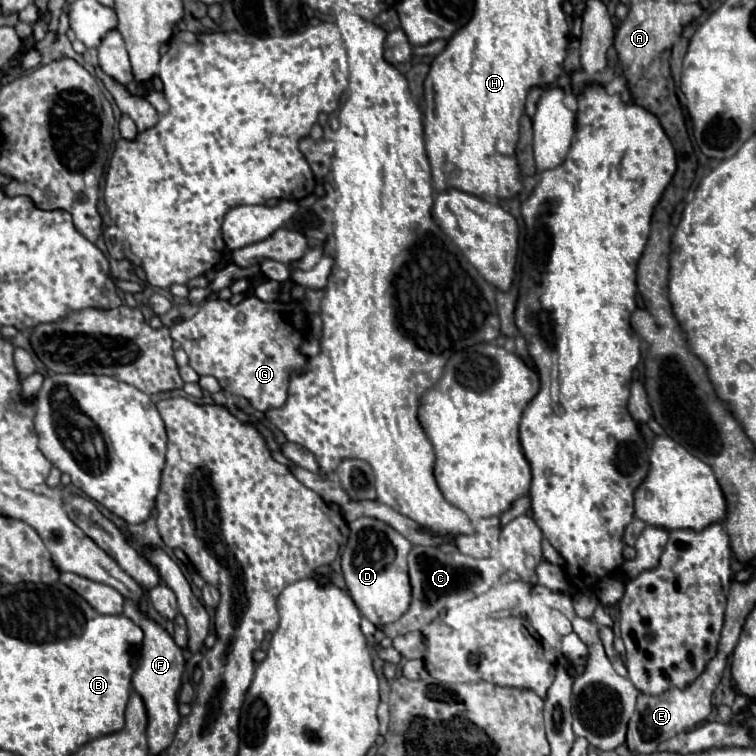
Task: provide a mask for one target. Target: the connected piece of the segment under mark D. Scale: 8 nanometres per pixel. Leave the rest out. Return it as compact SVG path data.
M362 516L348 526L350 536L342 552L342 574L346 588L360 614L368 618L374 626L386 626L390 622L396 622L408 610L412 600L410 580L406 576L406 556L412 544L392 526L376 518Z

